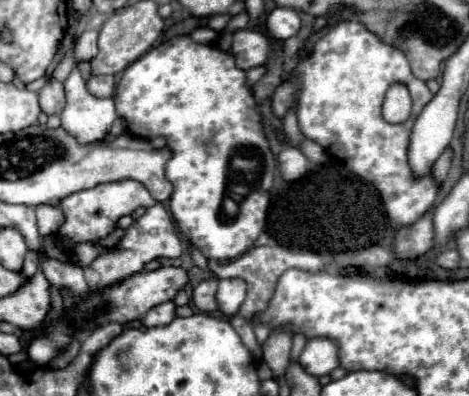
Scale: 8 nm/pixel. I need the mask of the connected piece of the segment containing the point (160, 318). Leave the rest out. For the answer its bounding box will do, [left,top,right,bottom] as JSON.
[142,301,174,327]

